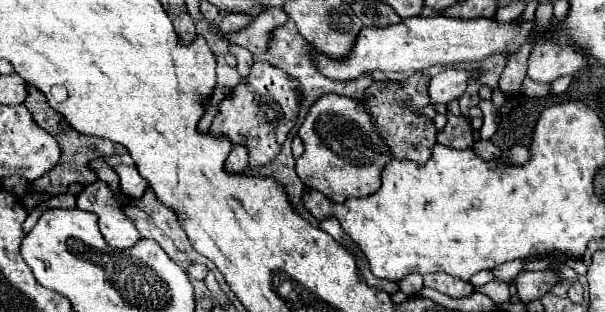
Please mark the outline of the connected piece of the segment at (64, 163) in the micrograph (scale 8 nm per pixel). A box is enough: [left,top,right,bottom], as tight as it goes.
[25,86,127,196]

